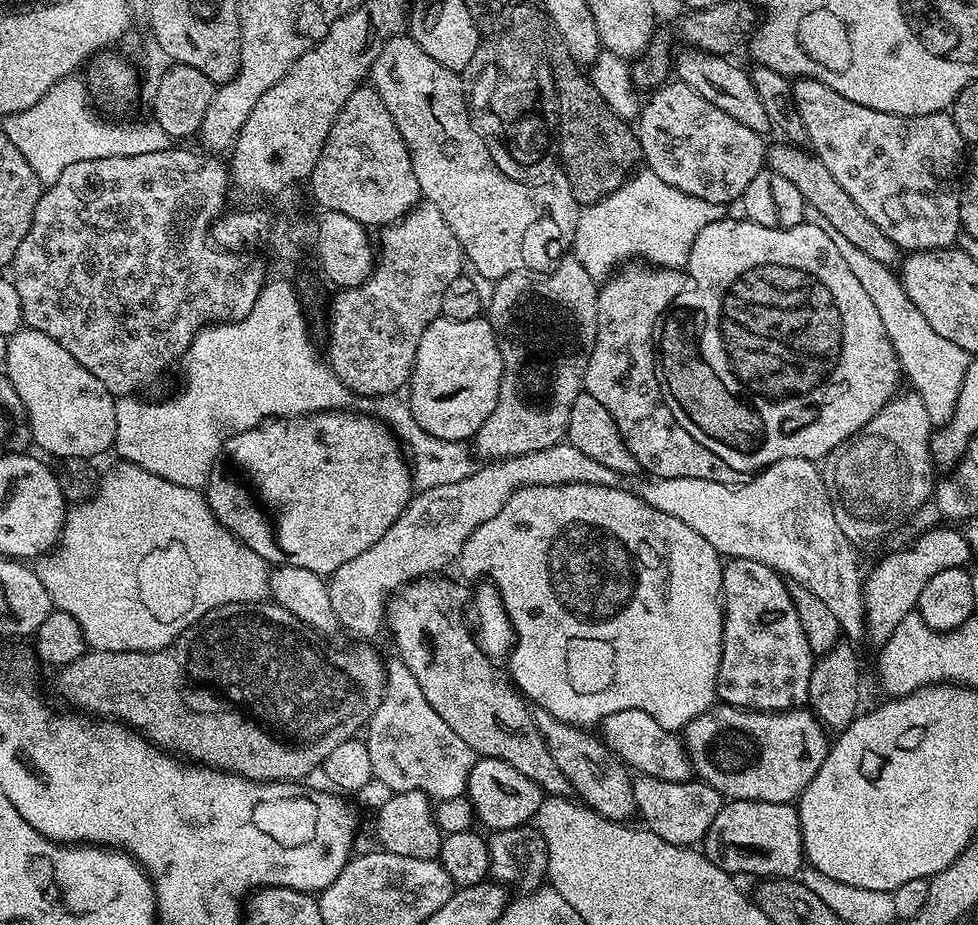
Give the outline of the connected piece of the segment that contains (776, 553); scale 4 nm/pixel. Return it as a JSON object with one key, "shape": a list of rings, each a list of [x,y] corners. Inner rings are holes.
{"shape":[[[782,458],[739,484],[710,482],[706,478],[670,478],[669,480],[644,478],[644,481],[642,481],[640,485],[635,485],[634,491],[636,495],[642,497],[654,510],[662,510],[662,514],[670,514],[674,518],[678,518],[678,522],[686,522],[686,526],[690,526],[690,530],[698,530],[698,534],[702,534],[702,538],[706,538],[706,542],[710,542],[710,546],[714,546],[714,550],[719,552],[721,557],[731,558],[733,560],[762,562],[780,573],[781,576],[789,578],[793,583],[803,585],[803,587],[810,590],[812,594],[818,594],[818,598],[822,598],[822,602],[826,602],[826,606],[830,606],[830,611],[834,613],[834,618],[838,618],[840,631],[849,641],[857,642],[856,640],[861,639],[863,641],[865,639],[864,586],[862,583],[860,564],[856,561],[857,549],[854,547],[852,541],[848,540],[842,534],[842,530],[838,526],[838,518],[834,518],[834,506],[830,506],[830,498],[824,485],[821,469],[817,467],[813,461],[803,460],[802,458]]]}

